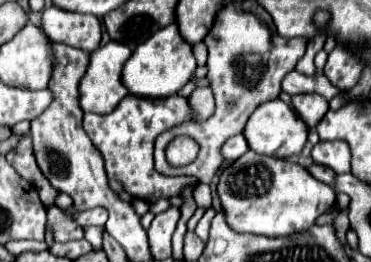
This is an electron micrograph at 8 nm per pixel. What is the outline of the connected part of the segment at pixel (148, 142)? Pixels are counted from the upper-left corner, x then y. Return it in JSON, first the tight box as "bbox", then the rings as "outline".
{"bbox":[84,94,198,202],"outline":[[[128,94],[110,114],[84,114],[84,130],[94,142],[94,146],[102,152],[106,160],[108,178],[120,180],[124,184],[124,190],[130,192],[134,198],[156,202],[162,196],[164,198],[180,196],[186,186],[198,184],[194,176],[168,178],[156,172],[152,156],[156,136],[190,120],[192,120],[192,108],[188,104],[188,98],[182,98],[178,94],[168,98],[140,98]]]}

